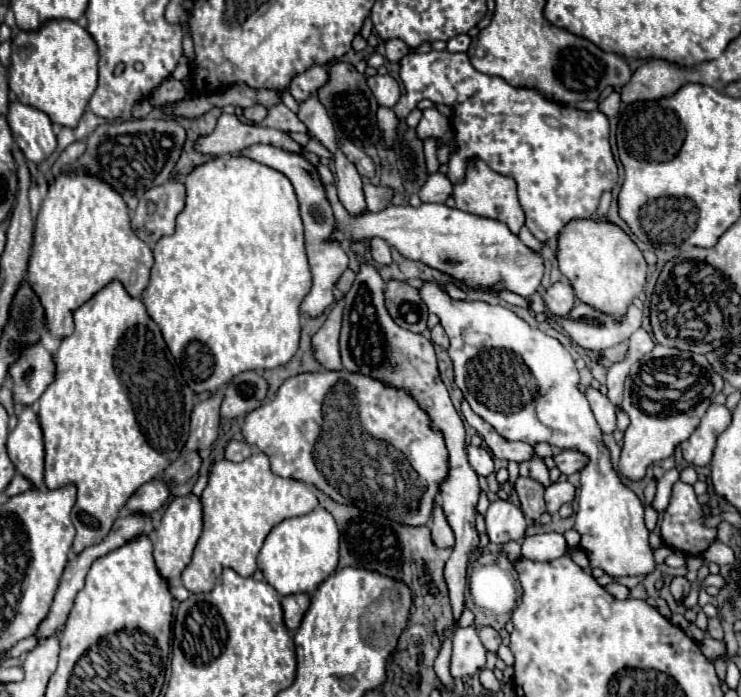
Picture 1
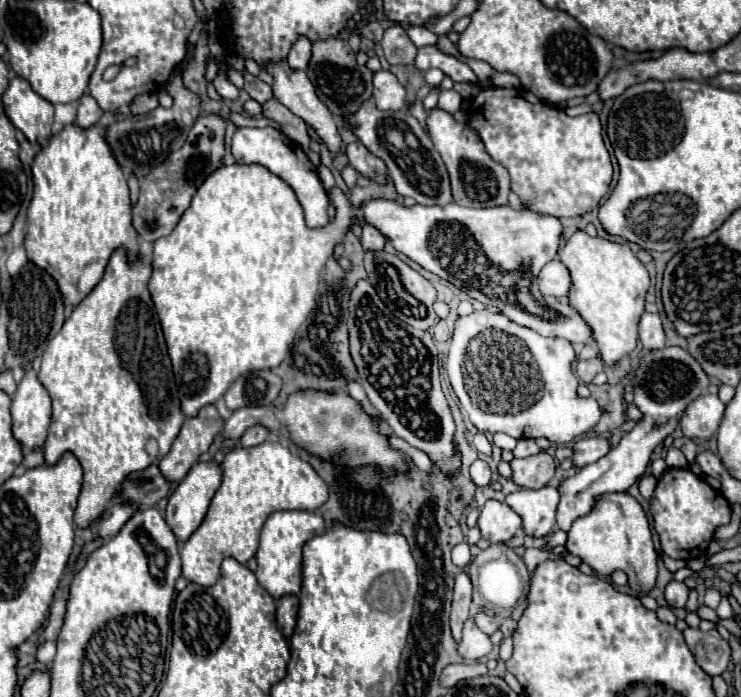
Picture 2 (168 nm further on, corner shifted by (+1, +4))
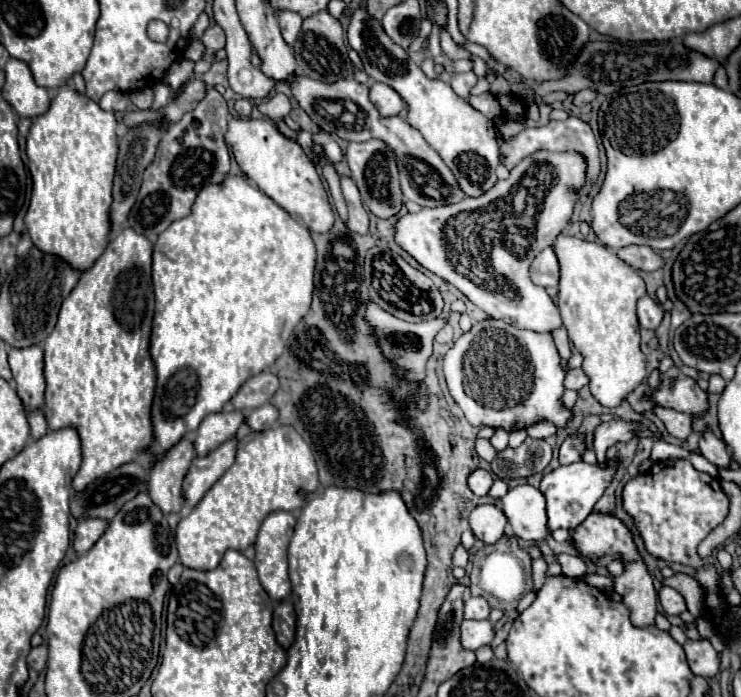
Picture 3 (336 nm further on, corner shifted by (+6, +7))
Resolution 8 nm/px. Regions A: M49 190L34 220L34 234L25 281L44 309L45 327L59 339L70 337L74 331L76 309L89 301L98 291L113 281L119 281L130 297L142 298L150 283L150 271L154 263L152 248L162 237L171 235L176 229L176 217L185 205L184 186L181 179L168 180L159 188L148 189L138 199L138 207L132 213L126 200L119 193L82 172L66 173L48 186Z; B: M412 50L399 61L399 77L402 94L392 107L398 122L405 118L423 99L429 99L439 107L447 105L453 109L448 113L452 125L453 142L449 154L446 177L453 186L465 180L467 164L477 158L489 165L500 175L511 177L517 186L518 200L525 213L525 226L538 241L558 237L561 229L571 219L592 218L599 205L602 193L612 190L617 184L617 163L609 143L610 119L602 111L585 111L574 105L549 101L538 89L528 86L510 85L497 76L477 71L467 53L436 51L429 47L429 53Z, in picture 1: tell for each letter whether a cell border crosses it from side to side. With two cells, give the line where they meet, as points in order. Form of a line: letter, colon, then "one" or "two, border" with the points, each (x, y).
A: two, border (131, 213), (129, 215), (129, 222), (132, 230), (151, 248)
B: one

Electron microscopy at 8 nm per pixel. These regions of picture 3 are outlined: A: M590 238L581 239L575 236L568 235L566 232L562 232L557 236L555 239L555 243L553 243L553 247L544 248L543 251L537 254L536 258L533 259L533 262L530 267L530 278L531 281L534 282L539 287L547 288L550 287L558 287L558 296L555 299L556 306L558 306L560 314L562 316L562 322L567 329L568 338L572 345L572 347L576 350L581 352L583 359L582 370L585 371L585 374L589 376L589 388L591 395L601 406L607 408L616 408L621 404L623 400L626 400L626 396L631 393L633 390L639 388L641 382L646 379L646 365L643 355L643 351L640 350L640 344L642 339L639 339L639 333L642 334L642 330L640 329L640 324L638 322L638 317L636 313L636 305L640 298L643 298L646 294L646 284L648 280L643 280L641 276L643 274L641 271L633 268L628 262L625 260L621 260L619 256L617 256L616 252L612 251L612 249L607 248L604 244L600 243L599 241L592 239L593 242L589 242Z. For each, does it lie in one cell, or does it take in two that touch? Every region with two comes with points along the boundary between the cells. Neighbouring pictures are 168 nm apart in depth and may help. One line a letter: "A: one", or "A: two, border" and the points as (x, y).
A: two, border (553, 247), (552, 249), (559, 266), (558, 286)

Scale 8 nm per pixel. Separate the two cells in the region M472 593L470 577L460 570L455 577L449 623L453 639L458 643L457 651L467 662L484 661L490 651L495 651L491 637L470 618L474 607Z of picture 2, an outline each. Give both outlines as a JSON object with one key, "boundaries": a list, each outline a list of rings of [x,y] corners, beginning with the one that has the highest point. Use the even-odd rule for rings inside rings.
{"boundaries":[[[[460,570],[455,577],[453,601],[449,616],[451,632],[455,642],[462,639],[463,625],[470,618],[473,610],[472,583],[465,571]]],[[[471,618],[467,619],[463,625],[462,639],[457,644],[457,651],[463,660],[467,662],[484,661],[487,659],[484,657],[492,650],[495,651],[495,647],[491,637],[483,633]]]]}

